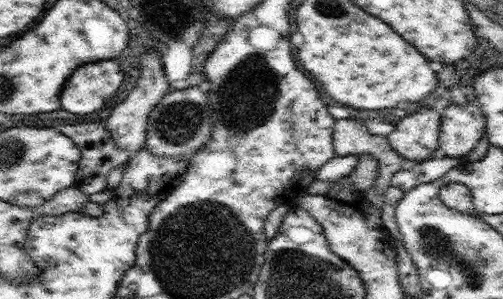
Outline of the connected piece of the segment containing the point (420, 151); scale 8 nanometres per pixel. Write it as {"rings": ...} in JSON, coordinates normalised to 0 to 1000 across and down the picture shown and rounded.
{"rings":[[[855,358],[785,405],[785,435],[769,458],[777,492],[809,538],[839,542],[873,515],[877,388]]]}

